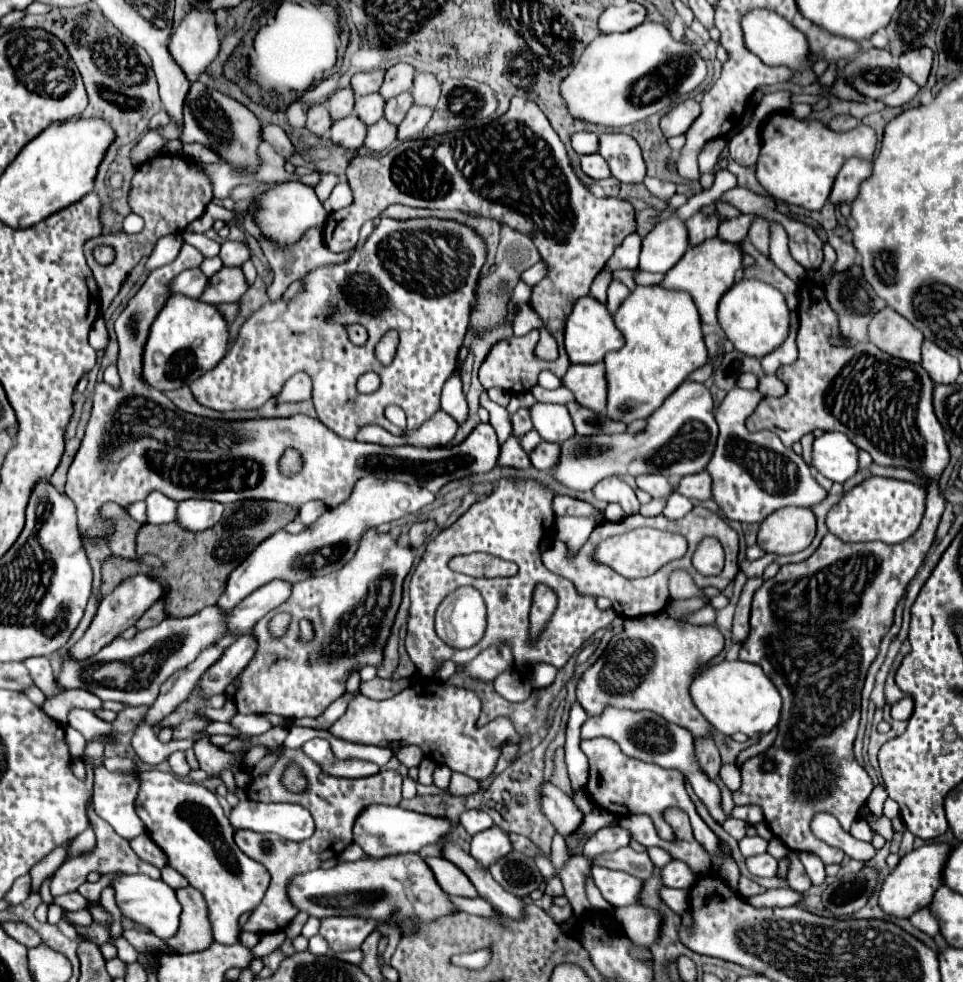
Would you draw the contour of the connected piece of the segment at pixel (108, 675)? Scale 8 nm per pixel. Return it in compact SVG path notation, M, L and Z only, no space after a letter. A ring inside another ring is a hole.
M268 582L260 590L254 590L248 598L236 604L232 610L222 610L218 604L200 610L188 618L166 618L154 628L146 628L138 632L134 638L124 640L116 638L108 646L104 646L98 654L84 662L62 662L62 674L58 676L58 686L68 688L84 688L92 690L102 700L116 700L126 706L142 706L152 704L160 686L184 666L192 664L198 654L228 634L250 632L256 622L268 614L272 608L280 606L290 594L288 582ZM116 668L116 670L112 670Z

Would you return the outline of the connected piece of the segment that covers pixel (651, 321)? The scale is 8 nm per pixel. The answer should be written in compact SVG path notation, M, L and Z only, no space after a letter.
M638 286L614 314L614 324L622 332L626 344L612 354L606 354L606 382L610 420L632 424L638 418L648 418L658 406L698 368L708 360L700 316L684 292L668 292L660 286Z

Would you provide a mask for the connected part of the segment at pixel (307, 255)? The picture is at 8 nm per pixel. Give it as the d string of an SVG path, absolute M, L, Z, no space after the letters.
M312 228L308 230L308 234L304 234L304 238L296 244L296 246L290 246L288 250L272 250L272 246L268 246L268 242L262 242L264 246L264 256L268 260L268 264L272 266L274 270L274 282L266 288L266 294L270 300L280 300L284 290L294 282L294 280L300 280L304 278L308 272L320 268L320 266L328 266L328 264L340 264L344 262L350 254L350 252L342 252L342 254L334 254L332 250L328 250L328 246L325 245L323 239L323 229L322 228Z

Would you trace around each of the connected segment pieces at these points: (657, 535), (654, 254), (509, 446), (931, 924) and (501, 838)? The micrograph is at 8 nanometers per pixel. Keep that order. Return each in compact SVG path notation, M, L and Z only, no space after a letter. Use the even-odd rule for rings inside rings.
M636 528L624 536L612 536L604 540L596 548L596 560L612 566L616 572L628 576L628 578L640 578L650 576L664 564L678 560L686 554L686 538L672 532L662 532L656 528Z
M670 218L654 226L642 240L640 270L646 272L668 272L688 250L688 232L682 220Z
M510 436L502 448L500 448L500 456L498 456L498 464L500 466L508 466L508 468L530 468L530 458L528 454L522 450L520 440L516 436Z
M922 908L922 910L914 912L910 916L910 922L912 922L914 928L918 928L920 932L924 932L928 936L936 936L938 934L938 922L932 918L932 914L930 914L928 908Z
M492 826L484 832L478 832L472 836L470 854L484 866L490 868L500 858L504 858L508 852L512 852L512 842L504 830L498 826Z

